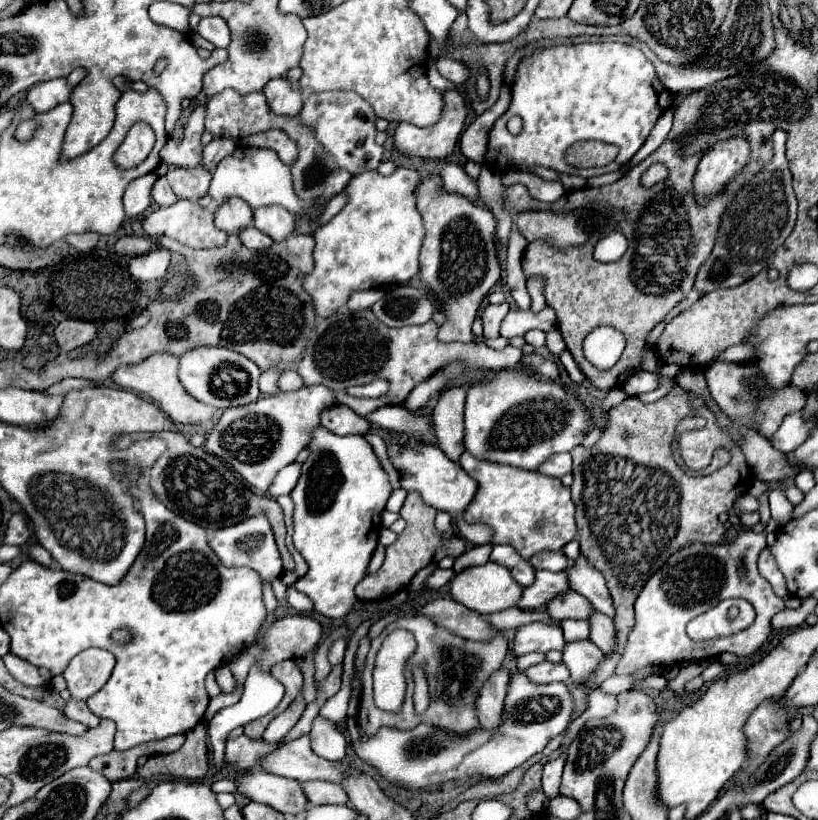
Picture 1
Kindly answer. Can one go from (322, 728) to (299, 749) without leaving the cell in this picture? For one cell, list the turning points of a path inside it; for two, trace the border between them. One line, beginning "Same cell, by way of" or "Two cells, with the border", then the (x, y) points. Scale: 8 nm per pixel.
Two cells, with the border (310, 734), (311, 749), (319, 757), (322, 757), (327, 761), (334, 762), (343, 760)

